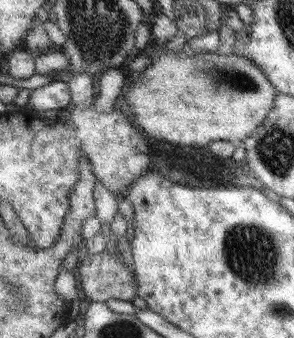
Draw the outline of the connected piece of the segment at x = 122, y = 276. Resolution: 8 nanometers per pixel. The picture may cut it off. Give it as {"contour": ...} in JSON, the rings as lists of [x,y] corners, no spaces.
{"contour":[[[107,250],[98,254],[88,253],[82,261],[78,262],[76,268],[80,272],[80,286],[85,297],[92,303],[105,303],[110,298],[132,302],[138,296],[138,284],[132,279],[132,273],[124,263],[123,257],[110,254]]]}

